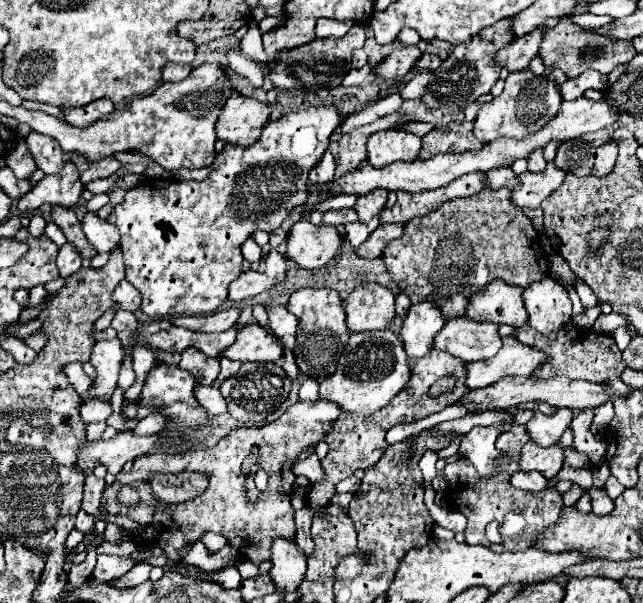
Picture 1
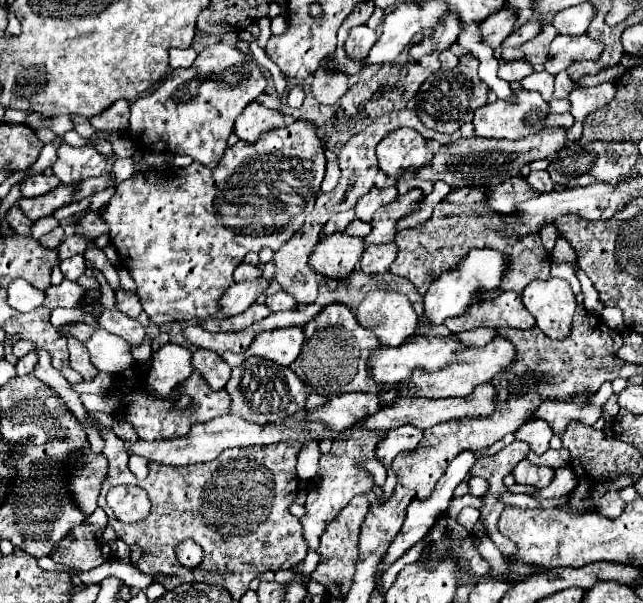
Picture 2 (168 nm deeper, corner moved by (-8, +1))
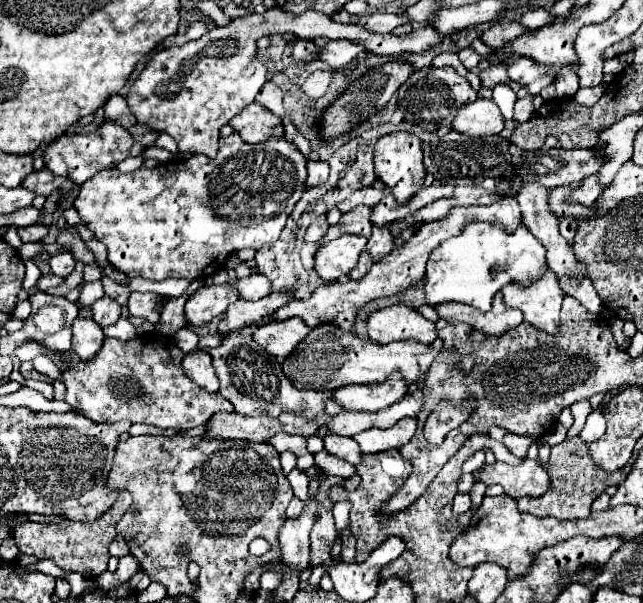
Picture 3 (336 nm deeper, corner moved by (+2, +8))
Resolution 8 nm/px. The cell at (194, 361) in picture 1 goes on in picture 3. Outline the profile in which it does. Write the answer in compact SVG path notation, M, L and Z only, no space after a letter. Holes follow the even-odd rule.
M203 350L189 352L183 358L183 370L203 390L207 390L207 392L217 392L219 390L219 380L215 376L211 356L207 352L203 352Z

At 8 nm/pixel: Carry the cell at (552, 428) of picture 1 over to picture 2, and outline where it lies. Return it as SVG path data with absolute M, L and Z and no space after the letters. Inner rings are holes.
M531 419L523 425L523 429L515 431L515 439L529 443L531 449L539 455L543 455L549 449L551 437L553 437L553 429L543 419Z

